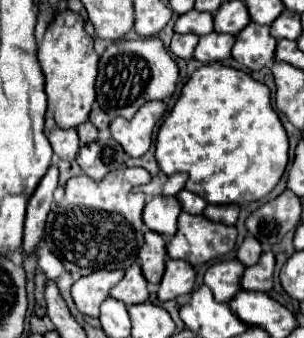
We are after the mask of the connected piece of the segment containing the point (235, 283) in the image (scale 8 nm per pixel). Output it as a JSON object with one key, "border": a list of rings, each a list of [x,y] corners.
{"border":[[[237,259],[213,263],[205,273],[205,285],[213,291],[215,301],[229,303],[241,291],[241,277],[245,267]]]}

